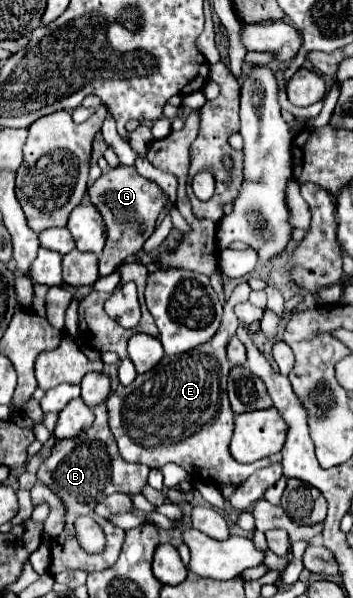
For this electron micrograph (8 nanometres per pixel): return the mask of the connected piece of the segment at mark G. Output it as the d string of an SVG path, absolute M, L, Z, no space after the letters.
M123 166L109 168L105 174L101 174L89 188L87 188L89 202L99 210L103 216L105 228L107 228L107 244L99 256L99 274L107 276L123 264L129 256L137 254L143 248L143 242L155 232L157 216L167 204L165 192L151 180L143 178L135 166Z

